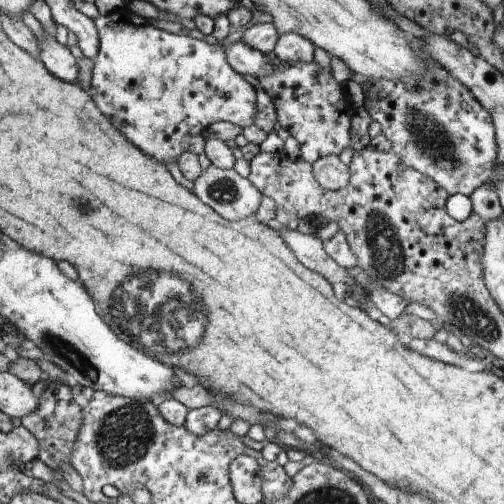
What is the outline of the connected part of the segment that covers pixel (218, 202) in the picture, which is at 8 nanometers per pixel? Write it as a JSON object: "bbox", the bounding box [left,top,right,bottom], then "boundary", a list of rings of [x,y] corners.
{"bbox":[192,165,262,221],"boundary":[[[210,165],[193,183],[192,191],[229,221],[254,216],[262,200],[261,189],[233,168]]]}

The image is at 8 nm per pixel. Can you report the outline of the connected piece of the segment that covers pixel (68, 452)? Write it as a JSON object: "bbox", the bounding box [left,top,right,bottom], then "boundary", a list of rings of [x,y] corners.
{"bbox":[21,381,82,474],"boundary":[[[51,381],[47,384],[47,389],[38,397],[38,406],[34,412],[21,418],[24,425],[40,444],[40,454],[38,458],[45,462],[55,472],[62,474],[63,465],[72,465],[73,452],[78,444],[79,433],[81,432],[82,410],[78,404],[74,404],[70,388],[64,383]]]}

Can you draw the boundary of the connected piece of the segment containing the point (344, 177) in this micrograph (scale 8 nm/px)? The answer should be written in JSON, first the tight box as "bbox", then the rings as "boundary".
{"bbox":[312,155,349,190],"boundary":[[[338,155],[320,157],[312,163],[314,178],[328,190],[345,187],[349,181],[349,165],[344,164]]]}

